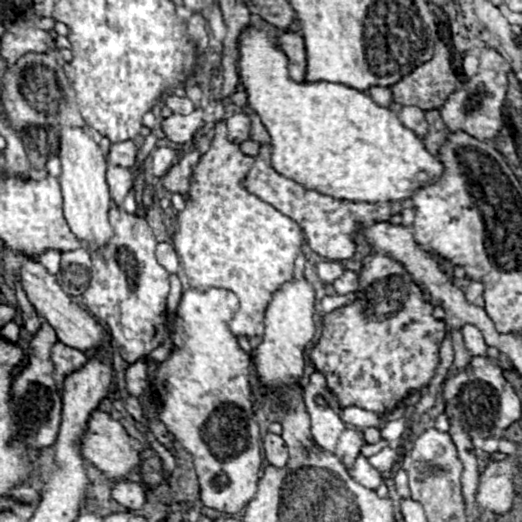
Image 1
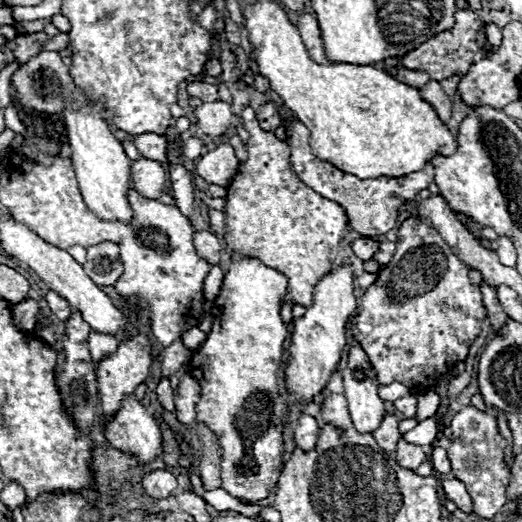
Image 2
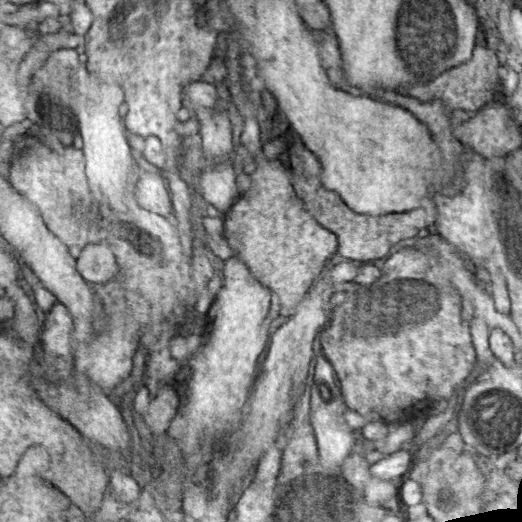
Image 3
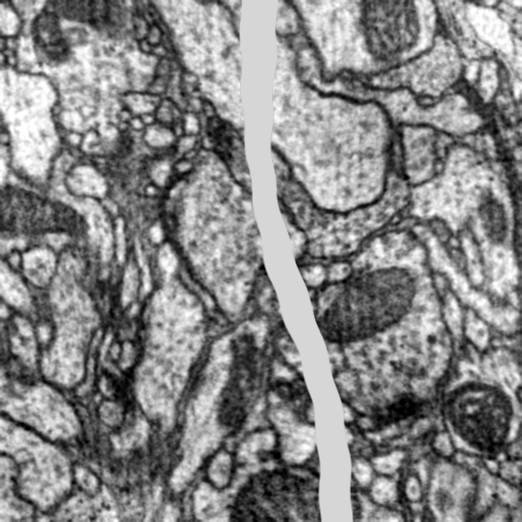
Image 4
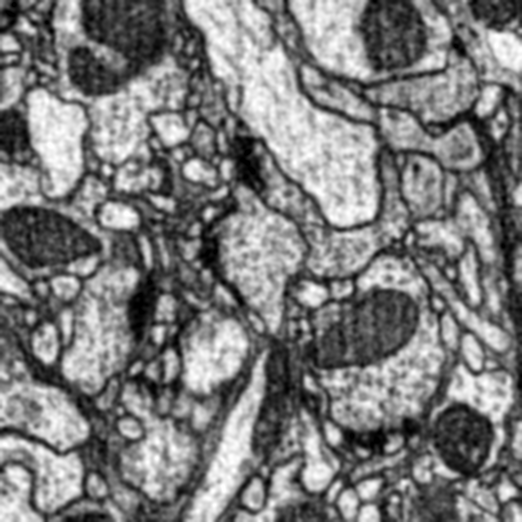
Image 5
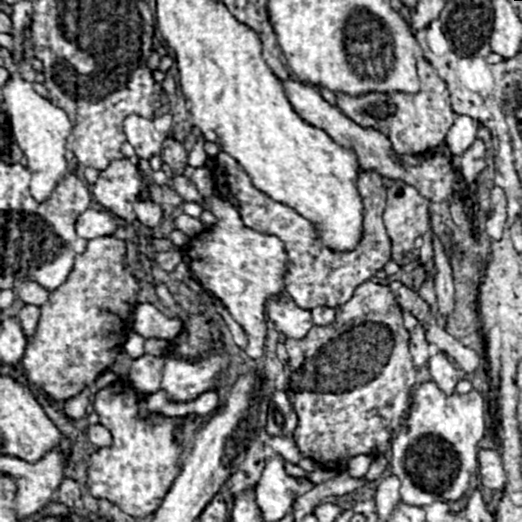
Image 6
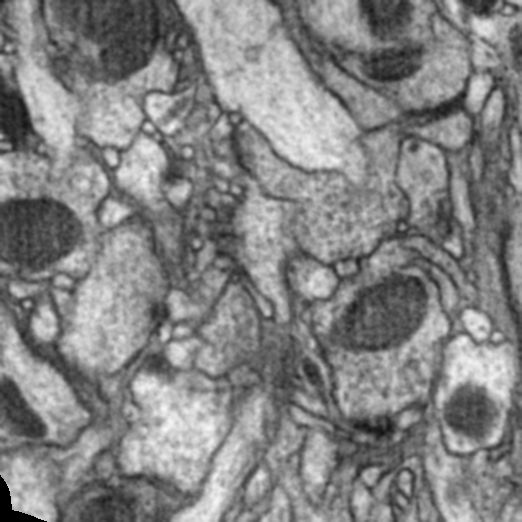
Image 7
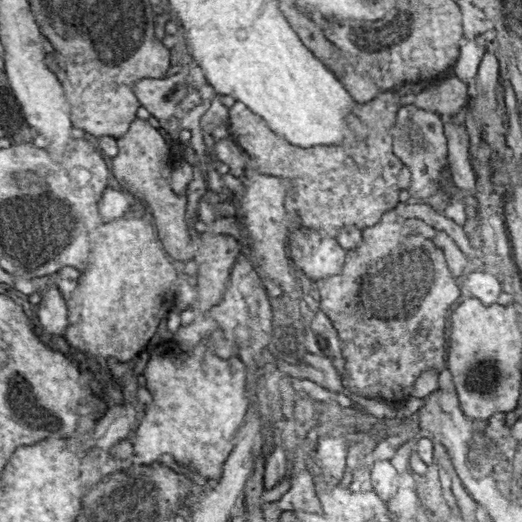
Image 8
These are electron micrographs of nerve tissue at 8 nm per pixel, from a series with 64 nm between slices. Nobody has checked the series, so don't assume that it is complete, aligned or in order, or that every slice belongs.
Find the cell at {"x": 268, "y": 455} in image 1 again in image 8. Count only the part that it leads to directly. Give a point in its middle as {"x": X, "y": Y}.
{"x": 275, "y": 472}

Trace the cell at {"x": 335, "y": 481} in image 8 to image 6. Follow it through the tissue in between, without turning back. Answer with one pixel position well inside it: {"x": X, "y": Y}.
{"x": 276, "y": 492}

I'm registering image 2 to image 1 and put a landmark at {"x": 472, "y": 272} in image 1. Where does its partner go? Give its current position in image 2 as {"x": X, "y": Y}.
{"x": 500, "y": 237}

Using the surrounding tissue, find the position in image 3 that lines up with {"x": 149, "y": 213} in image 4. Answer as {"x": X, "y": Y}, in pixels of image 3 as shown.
{"x": 213, "y": 235}

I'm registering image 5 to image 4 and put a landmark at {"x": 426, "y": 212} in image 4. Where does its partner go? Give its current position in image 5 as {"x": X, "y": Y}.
{"x": 426, "y": 244}

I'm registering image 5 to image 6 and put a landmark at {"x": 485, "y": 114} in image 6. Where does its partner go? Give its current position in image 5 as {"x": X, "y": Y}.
{"x": 514, "y": 85}

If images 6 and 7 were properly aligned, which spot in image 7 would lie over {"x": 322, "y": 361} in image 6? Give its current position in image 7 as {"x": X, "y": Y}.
{"x": 353, "y": 317}

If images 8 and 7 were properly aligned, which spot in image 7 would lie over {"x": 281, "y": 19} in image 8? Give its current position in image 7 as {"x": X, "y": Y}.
{"x": 292, "y": 42}

